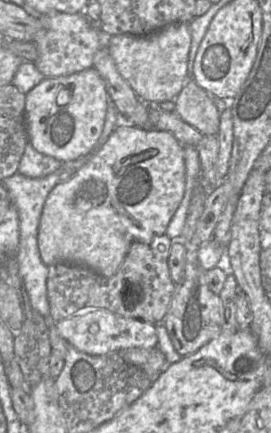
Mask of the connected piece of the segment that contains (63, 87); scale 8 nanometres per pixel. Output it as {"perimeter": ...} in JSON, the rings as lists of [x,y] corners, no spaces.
{"perimeter":[[[91,67],[71,75],[44,78],[26,94],[26,126],[29,141],[40,153],[61,162],[86,156],[97,144],[111,104],[105,83]]]}

